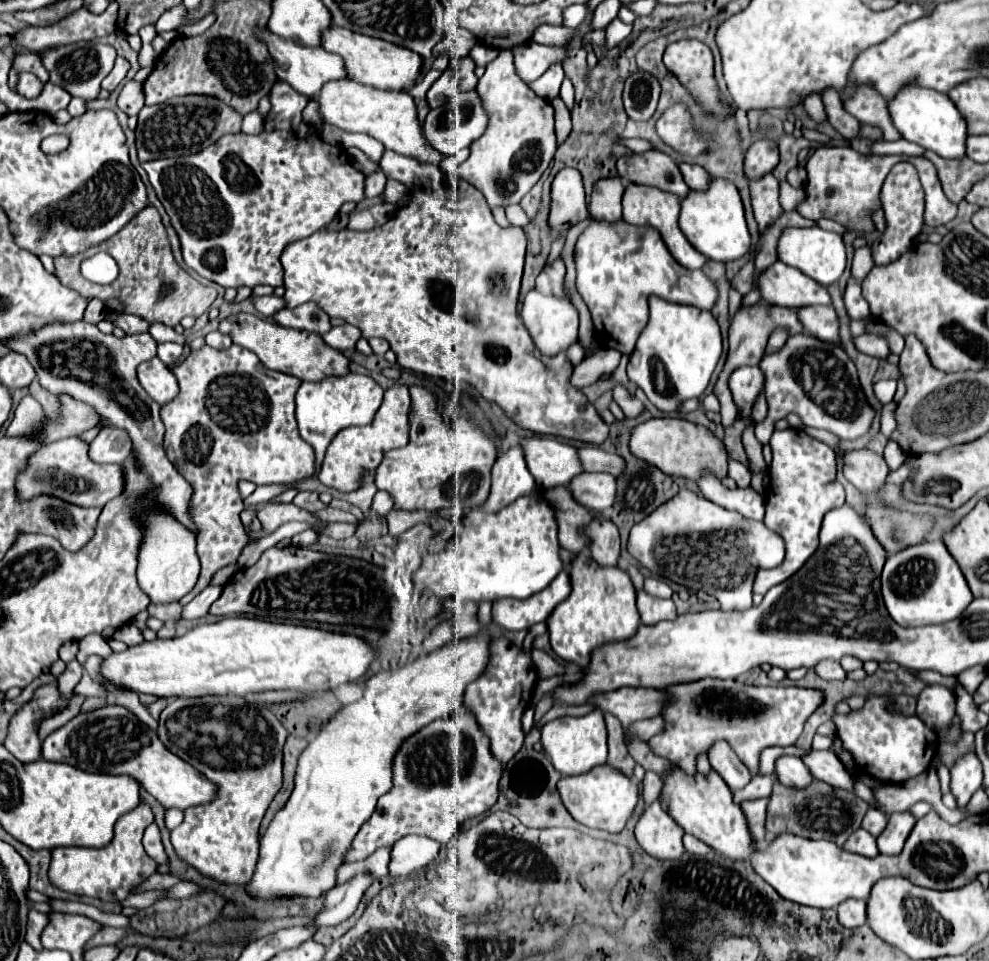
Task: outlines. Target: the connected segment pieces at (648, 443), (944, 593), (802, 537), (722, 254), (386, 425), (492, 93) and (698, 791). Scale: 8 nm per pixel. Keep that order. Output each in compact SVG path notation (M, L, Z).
M653 418L639 424L631 436L631 452L649 464L655 464L661 472L669 476L681 476L697 482L705 470L713 472L719 478L727 476L729 454L723 440L719 440L709 428L679 420L679 418Z
M941 540L921 542L889 554L881 574L881 584L885 608L899 626L945 624L959 618L973 600L965 576Z
M787 428L787 430L775 430L769 446L773 450L773 464L771 464L771 486L767 490L769 496L765 498L765 508L767 508L765 524L783 536L787 554L781 566L757 572L753 582L755 594L765 594L771 586L781 584L789 576L793 576L817 550L819 530L825 512L845 504L843 486L829 486L835 482L837 470L835 470L835 452L827 444L811 438L803 430Z
M711 178L707 190L691 190L687 198L681 200L679 228L691 240L691 244L709 260L729 262L737 260L749 252L751 236L747 230L743 202L733 182L725 178Z
M407 386L389 388L387 392L384 392L383 404L369 426L345 428L331 440L323 466L321 466L321 472L319 472L319 480L325 486L335 488L339 492L357 490L361 486L363 474L375 470L381 464L385 452L389 452L393 448L403 448L407 444L409 408L411 408L411 400L409 400Z
M509 49L500 50L493 62L487 64L477 90L487 112L487 128L483 136L469 146L471 154L461 164L459 178L481 190L489 206L519 204L547 170L557 150L553 106L515 74L513 54Z
M673 766L665 776L663 776L663 790L659 796L661 806L665 812L675 818L675 822L691 836L699 838L707 846L711 846L715 852L731 858L731 860L743 860L751 856L755 850L747 820L737 804L733 804L733 796L729 786L723 782L723 778L717 772L709 774L685 774L681 768Z

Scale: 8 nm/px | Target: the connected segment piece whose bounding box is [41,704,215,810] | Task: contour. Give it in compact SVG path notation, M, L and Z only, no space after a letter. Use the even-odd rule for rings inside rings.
M117 704L91 712L79 712L65 726L57 728L43 740L41 756L49 762L79 766L85 772L131 776L165 808L185 810L189 806L207 804L207 800L215 796L215 788L211 788L211 782L201 772L195 772L195 768L191 768L185 760L173 752L167 752L155 730L145 726L133 712Z

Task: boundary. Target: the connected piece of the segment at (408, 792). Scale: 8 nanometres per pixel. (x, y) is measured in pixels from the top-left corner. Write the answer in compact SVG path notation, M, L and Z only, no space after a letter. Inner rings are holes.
M473 716L469 734L463 722L459 726L455 718L435 720L403 742L401 752L393 760L395 788L379 798L375 814L363 824L359 836L355 836L347 862L365 860L377 848L391 846L409 834L423 834L447 844L467 818L481 816L495 804L501 772L503 766L487 752L487 736L479 732ZM465 764L471 766L471 776L465 776Z

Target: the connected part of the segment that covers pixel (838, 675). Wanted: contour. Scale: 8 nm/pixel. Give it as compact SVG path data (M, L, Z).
M821 660L815 664L813 670L825 680L843 680L845 678L845 670L835 660Z

